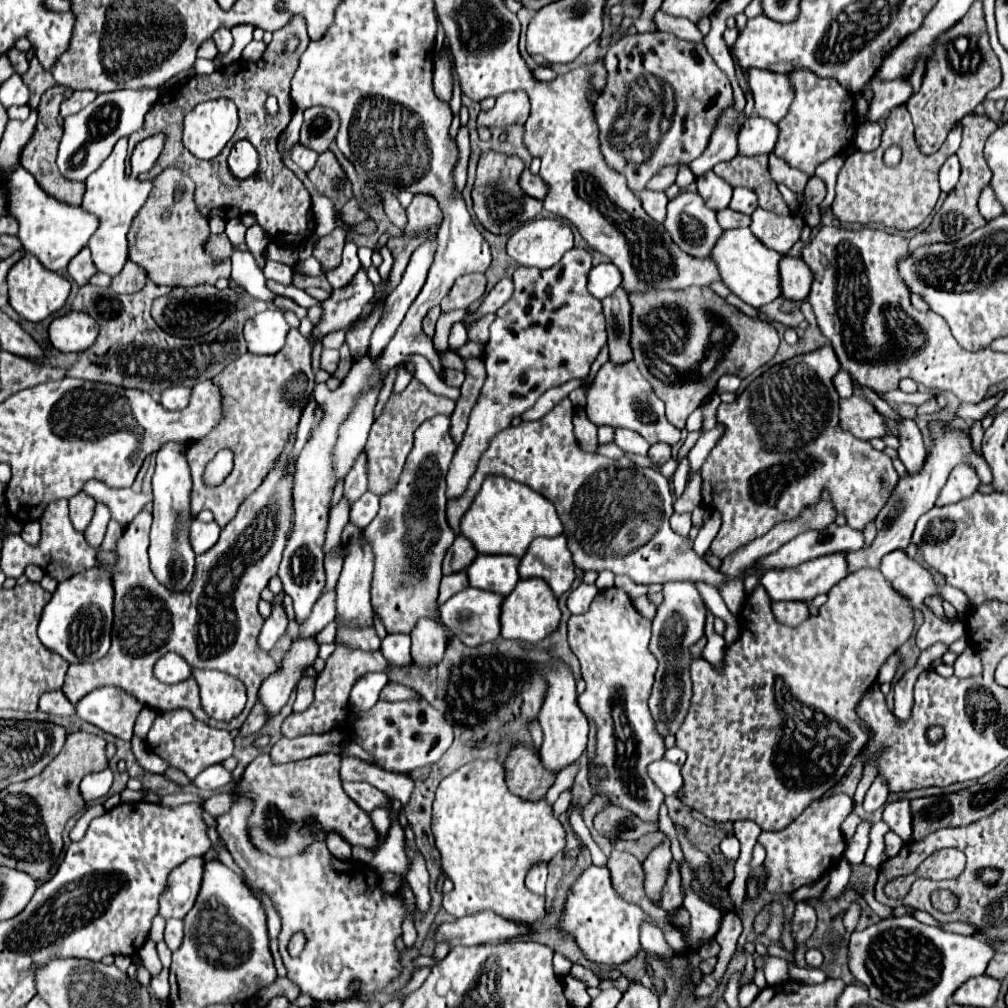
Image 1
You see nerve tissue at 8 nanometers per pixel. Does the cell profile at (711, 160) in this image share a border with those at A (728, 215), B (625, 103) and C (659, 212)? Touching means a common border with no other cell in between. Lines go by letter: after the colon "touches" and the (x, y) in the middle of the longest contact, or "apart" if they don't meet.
A: apart
B: touches (711, 134)
C: apart

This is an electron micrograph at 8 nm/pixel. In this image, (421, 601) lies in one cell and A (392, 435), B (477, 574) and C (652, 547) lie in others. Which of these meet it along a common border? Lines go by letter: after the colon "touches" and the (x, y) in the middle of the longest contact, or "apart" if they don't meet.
A: touches (411, 448)
B: apart
C: touches (447, 519)

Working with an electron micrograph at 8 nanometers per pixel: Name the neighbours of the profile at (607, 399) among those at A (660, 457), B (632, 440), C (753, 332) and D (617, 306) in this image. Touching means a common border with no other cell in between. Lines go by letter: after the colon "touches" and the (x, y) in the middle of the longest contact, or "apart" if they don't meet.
A: touches (662, 442)
B: touches (634, 431)
C: touches (656, 395)
D: touches (620, 363)

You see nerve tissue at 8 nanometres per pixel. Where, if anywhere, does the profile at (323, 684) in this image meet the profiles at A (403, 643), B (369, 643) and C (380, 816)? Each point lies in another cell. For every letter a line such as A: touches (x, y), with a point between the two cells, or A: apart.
A: touches (384, 658)
B: touches (357, 649)
C: apart

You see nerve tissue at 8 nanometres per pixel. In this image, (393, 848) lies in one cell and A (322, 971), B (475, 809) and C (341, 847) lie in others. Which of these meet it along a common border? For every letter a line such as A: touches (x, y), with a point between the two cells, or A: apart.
A: touches (374, 869)
B: apart
C: apart

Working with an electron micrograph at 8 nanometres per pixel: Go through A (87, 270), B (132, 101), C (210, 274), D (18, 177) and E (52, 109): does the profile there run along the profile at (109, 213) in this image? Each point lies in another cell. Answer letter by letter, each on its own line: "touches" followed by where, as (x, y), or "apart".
A: touches (91, 257)
B: touches (104, 159)
C: touches (133, 218)
D: touches (97, 219)
E: touches (83, 195)

